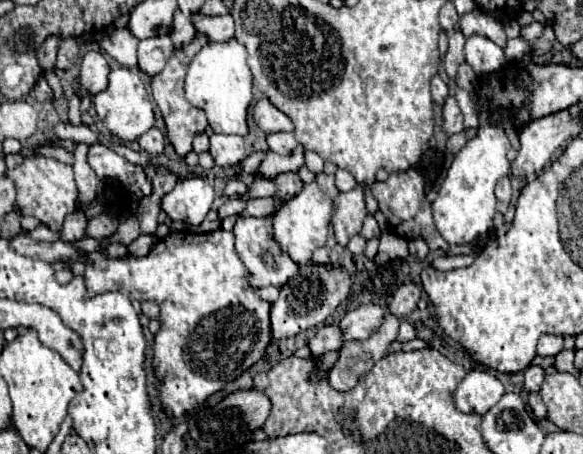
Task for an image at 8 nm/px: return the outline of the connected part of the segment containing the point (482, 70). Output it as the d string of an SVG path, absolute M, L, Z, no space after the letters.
M473 35L465 43L465 61L473 67L475 75L485 77L491 73L497 73L505 67L505 55L503 49L491 43L489 39L483 39L479 35Z

